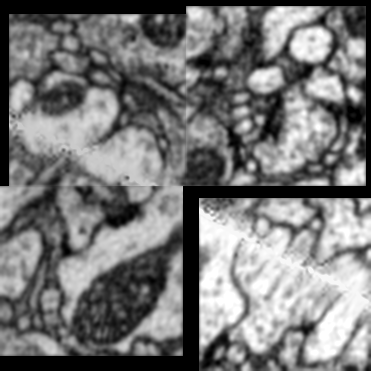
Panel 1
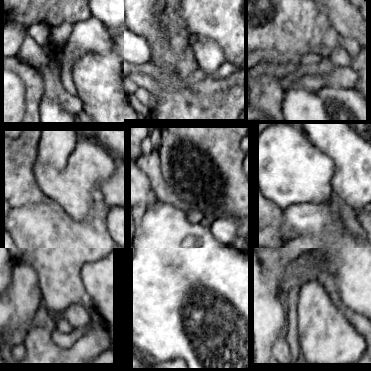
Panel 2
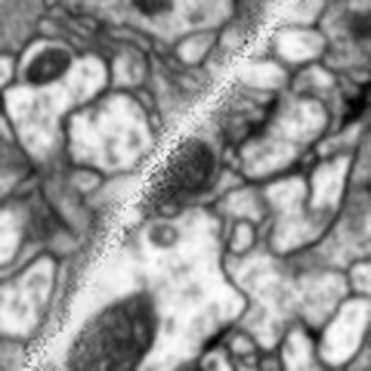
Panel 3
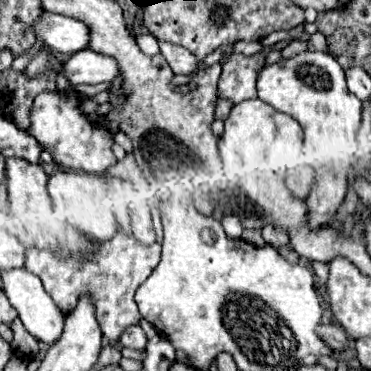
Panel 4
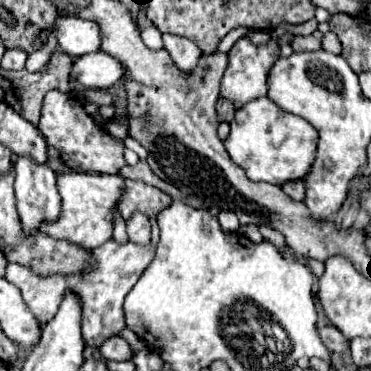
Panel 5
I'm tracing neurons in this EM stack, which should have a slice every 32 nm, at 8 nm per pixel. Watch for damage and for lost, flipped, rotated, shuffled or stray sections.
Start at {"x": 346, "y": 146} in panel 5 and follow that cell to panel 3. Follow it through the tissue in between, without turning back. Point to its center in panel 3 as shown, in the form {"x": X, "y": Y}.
{"x": 51, "y": 77}

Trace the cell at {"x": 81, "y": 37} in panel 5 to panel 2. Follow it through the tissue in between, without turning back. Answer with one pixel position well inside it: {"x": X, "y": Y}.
{"x": 107, "y": 4}

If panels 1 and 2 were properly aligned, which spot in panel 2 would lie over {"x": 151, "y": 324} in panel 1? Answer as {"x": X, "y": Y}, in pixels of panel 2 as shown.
{"x": 173, "y": 342}

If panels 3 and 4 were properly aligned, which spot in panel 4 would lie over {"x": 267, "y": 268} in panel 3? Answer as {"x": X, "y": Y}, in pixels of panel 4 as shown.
{"x": 116, "y": 255}

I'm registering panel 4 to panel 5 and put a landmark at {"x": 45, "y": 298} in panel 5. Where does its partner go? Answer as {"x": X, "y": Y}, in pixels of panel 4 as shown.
{"x": 64, "y": 289}

